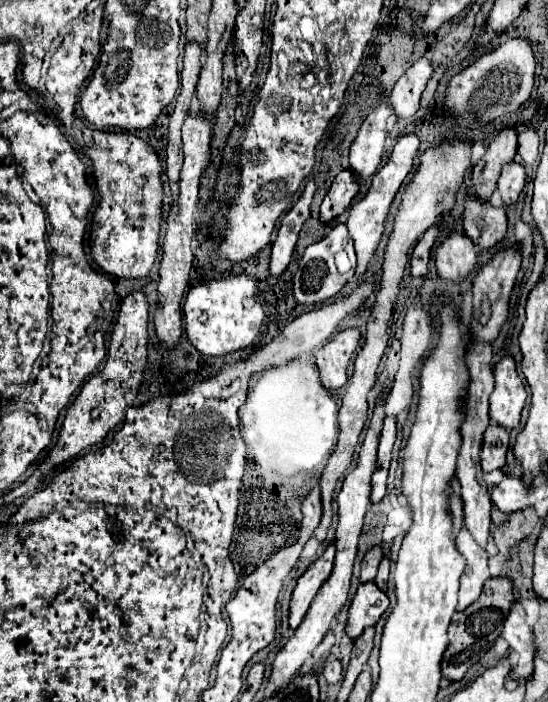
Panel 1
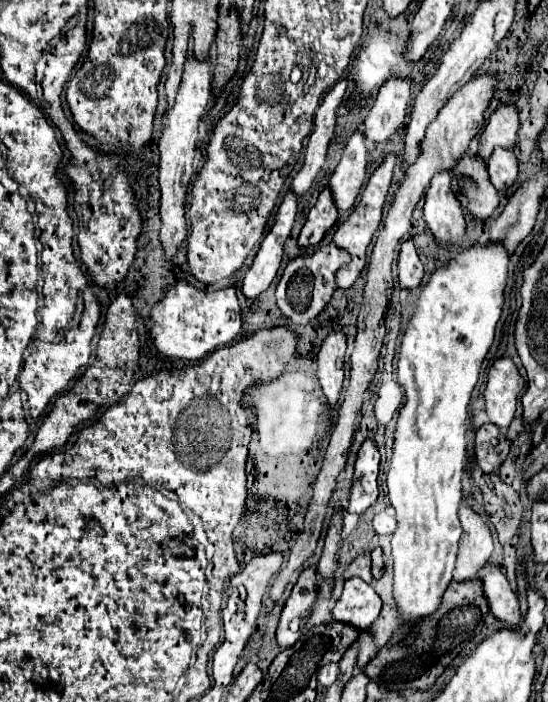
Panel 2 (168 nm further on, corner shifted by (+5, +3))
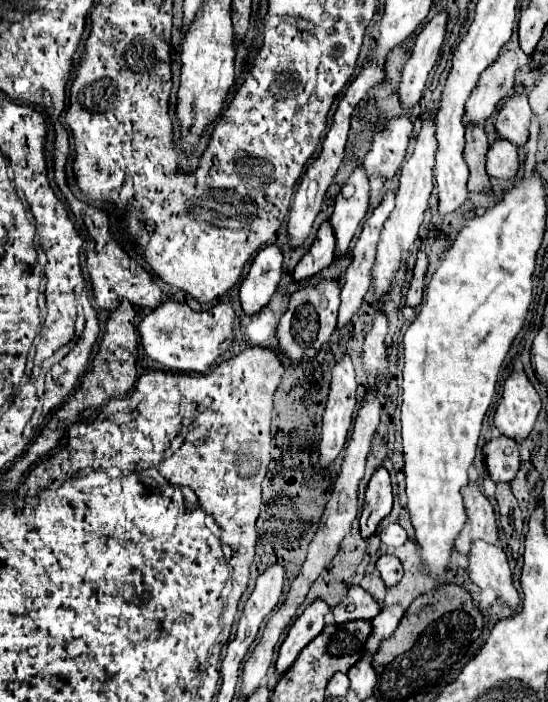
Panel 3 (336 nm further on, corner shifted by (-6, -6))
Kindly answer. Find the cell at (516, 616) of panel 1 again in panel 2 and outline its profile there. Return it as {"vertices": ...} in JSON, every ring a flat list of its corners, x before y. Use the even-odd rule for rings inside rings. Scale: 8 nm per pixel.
{"vertices":[[493,565,491,573,487,573,483,579,485,595,491,607,491,613,495,619,499,619,505,627,519,627,521,623,521,611,517,595,511,591,507,577,499,571,497,565]]}

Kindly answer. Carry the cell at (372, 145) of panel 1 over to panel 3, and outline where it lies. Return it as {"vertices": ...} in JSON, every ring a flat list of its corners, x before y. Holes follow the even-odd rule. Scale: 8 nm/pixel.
{"vertices":[[358,166,354,174,348,178,348,182,342,186,340,194,336,196,334,212,330,216,332,230,336,236,336,258,348,252,350,240,358,230,362,218,366,216,368,188,368,176,364,174,364,168]]}

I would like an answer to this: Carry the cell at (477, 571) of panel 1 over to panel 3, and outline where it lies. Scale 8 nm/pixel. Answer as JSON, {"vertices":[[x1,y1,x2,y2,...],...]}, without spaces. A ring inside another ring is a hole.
{"vertices":[[468,482,464,486,464,508,466,508,466,524,456,536,456,550,468,556,468,544,472,538,484,538,486,542,498,542,498,528,494,518,494,506,484,496,476,482]]}

